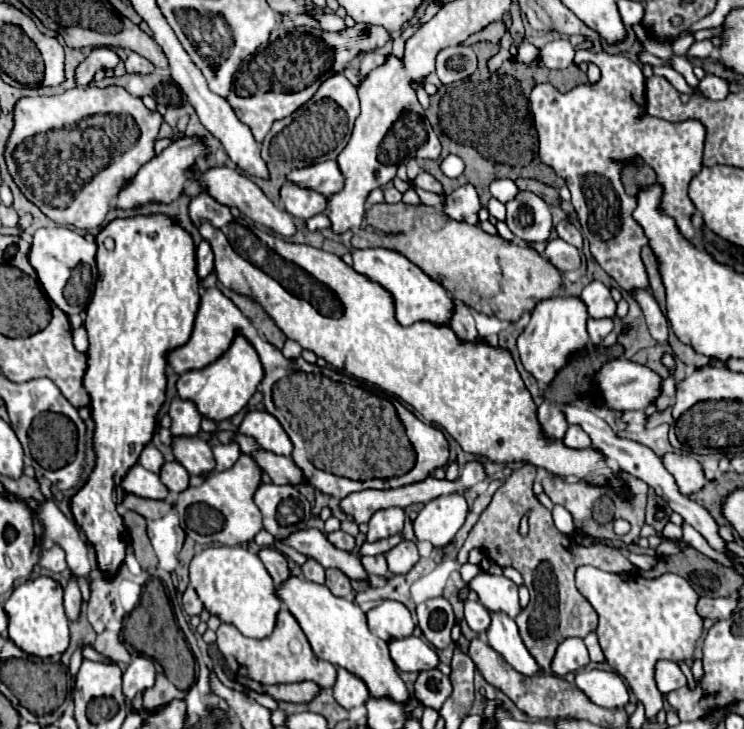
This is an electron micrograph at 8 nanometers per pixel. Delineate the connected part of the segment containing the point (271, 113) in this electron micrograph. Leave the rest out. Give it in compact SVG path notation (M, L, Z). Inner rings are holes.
M316 80L310 86L302 88L300 92L256 92L256 96L238 96L234 88L231 89L228 102L232 104L236 116L252 130L258 144L262 144L264 136L272 128L274 120L282 120L298 110L304 102L308 102L316 88Z

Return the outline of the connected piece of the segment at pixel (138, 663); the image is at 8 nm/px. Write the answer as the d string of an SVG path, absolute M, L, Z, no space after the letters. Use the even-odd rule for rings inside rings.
M138 654L124 672L124 696L128 696L128 702L132 702L136 694L142 694L154 684L156 684L156 662L148 656Z

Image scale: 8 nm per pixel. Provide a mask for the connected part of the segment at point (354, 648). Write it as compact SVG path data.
M290 576L288 584L278 586L278 596L298 620L318 658L328 660L334 666L342 666L344 670L358 676L368 686L368 692L374 698L390 698L390 700L412 698L410 690L406 688L404 680L396 670L394 660L390 658L388 644L370 632L366 614L352 600L338 598L326 586L312 584L296 576Z

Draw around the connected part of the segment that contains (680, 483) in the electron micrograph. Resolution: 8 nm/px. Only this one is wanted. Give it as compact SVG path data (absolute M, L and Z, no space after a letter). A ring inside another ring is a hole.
M664 454L662 456L662 464L664 468L674 476L676 486L680 488L682 494L692 494L698 492L704 484L704 472L702 472L702 464L686 454Z

